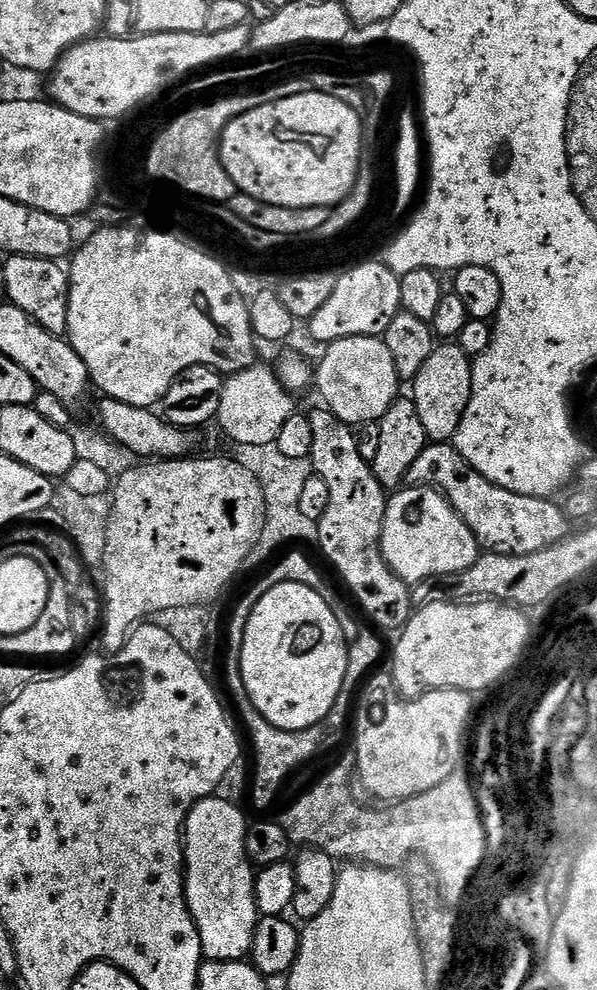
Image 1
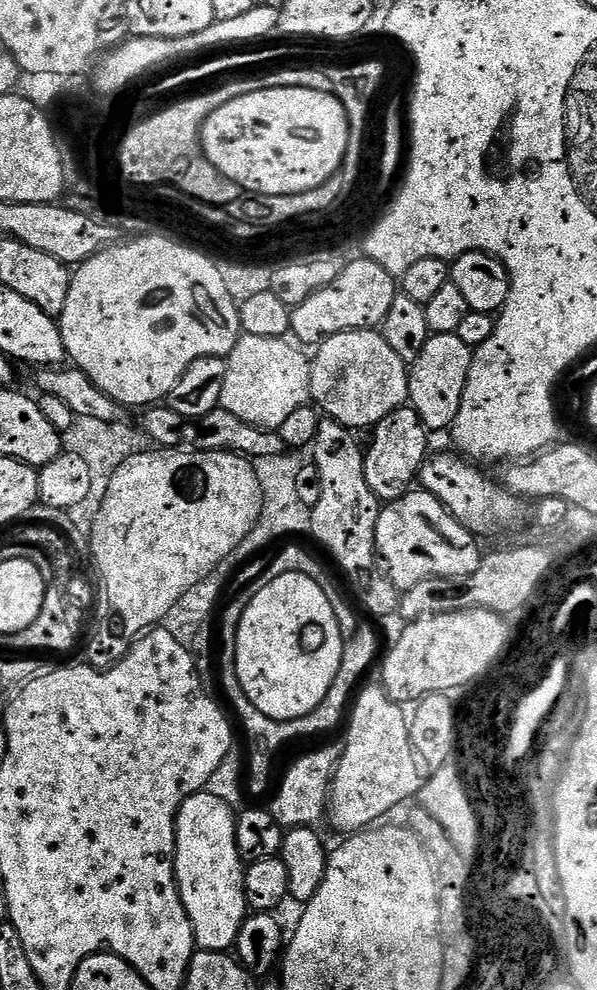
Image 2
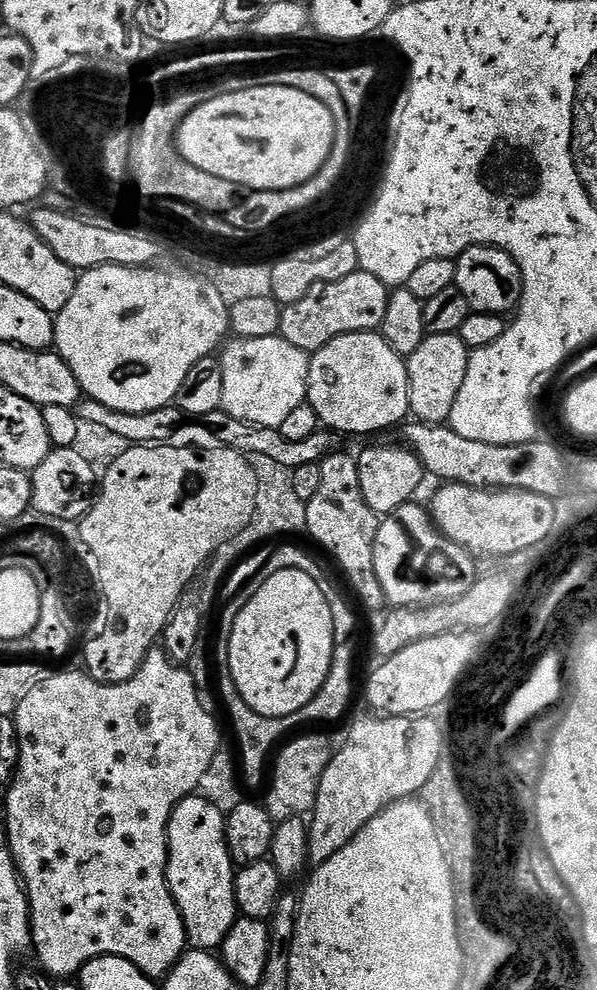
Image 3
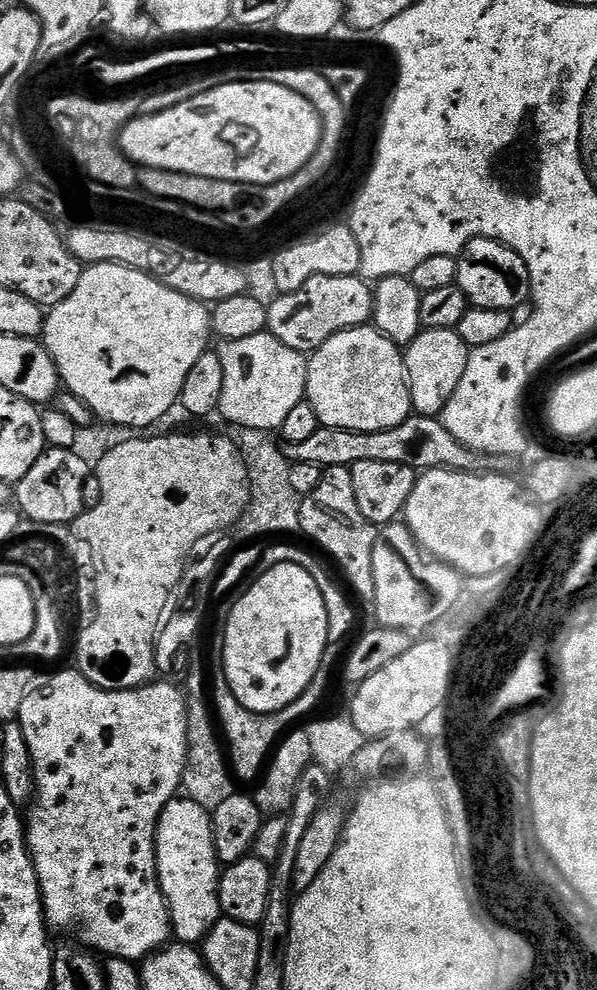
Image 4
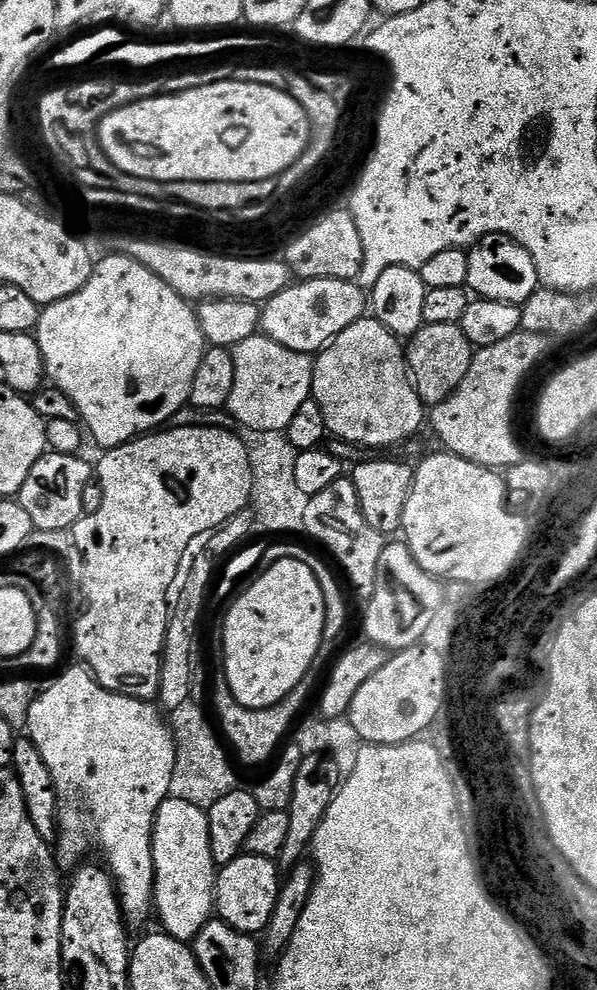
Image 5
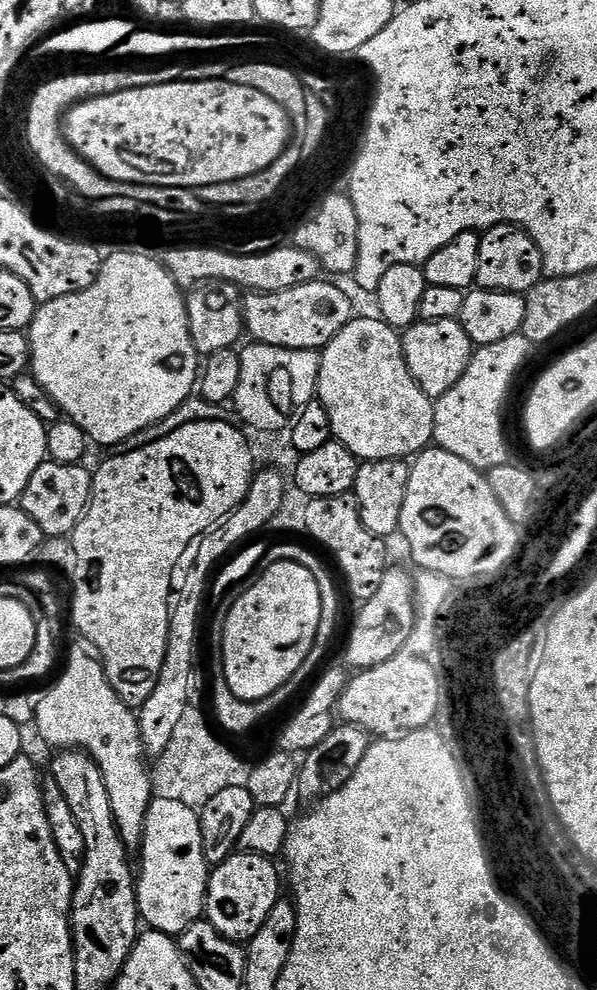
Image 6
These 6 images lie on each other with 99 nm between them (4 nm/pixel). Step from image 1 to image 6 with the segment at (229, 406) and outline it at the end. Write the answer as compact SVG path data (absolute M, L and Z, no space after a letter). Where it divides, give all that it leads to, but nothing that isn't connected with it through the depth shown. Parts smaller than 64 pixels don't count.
M255 342L240 352L242 375L234 397L236 412L248 428L285 430L295 415L316 396L316 379L320 373L320 357L316 352L275 348Z

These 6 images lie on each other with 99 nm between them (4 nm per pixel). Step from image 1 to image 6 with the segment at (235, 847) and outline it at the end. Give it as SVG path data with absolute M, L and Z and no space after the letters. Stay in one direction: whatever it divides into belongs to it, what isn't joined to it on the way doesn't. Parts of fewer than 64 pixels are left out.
M153 799L146 814L143 852L144 861L138 864L136 881L140 919L149 929L179 937L206 912L210 866L202 850L199 811L169 799Z

